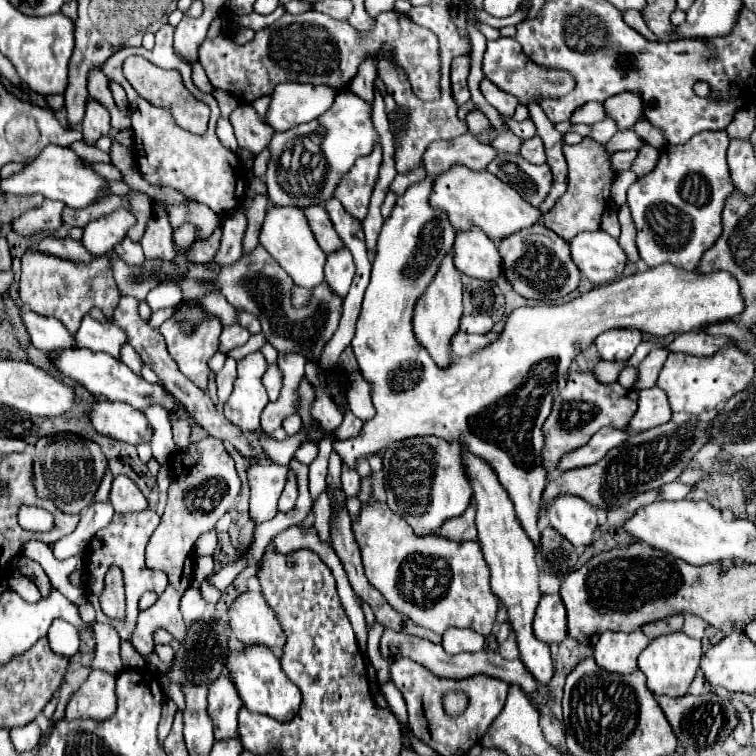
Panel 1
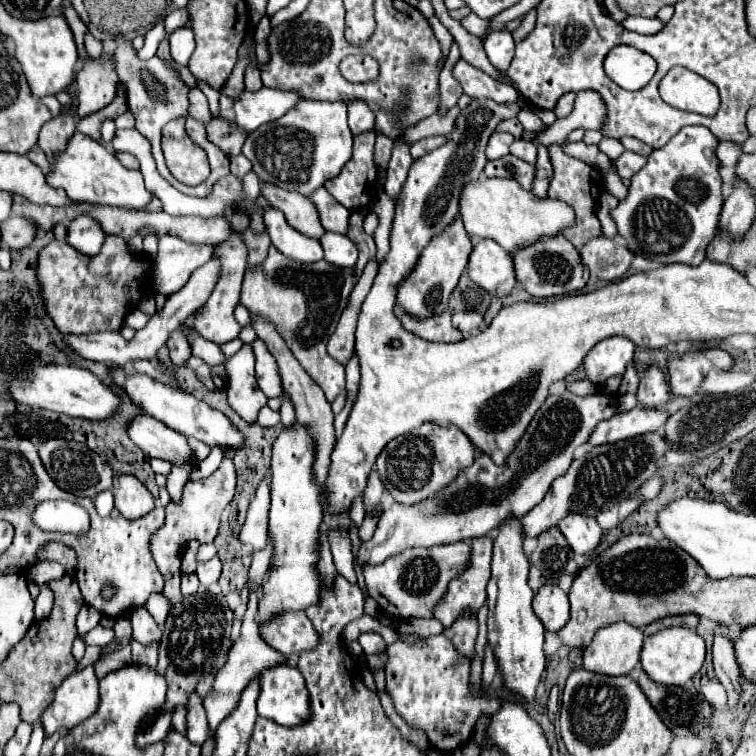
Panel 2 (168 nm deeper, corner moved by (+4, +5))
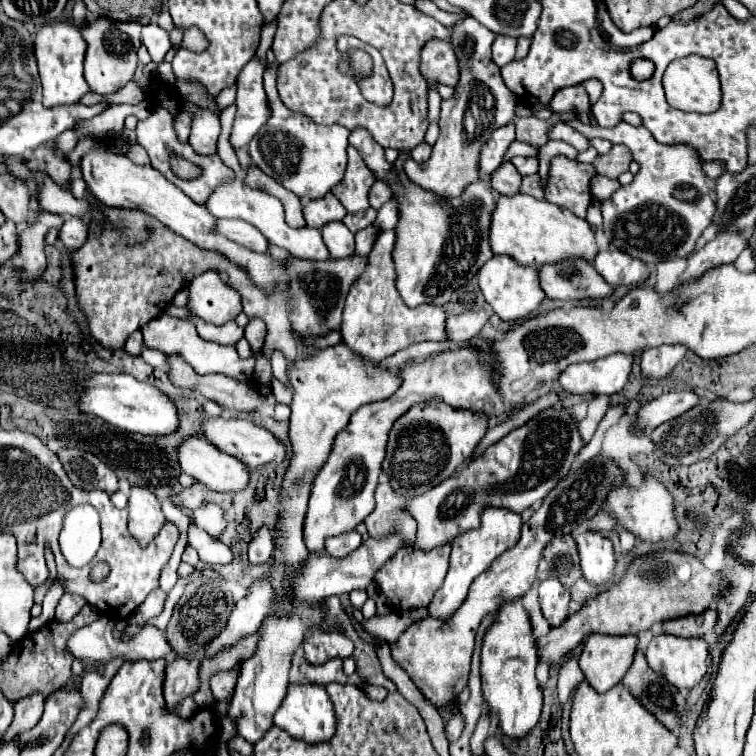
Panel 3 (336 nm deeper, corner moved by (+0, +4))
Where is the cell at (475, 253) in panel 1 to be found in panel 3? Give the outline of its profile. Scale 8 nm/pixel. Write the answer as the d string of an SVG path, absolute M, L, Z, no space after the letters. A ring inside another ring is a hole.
M494 256L478 270L478 282L480 290L484 294L484 300L492 306L492 310L508 322L528 320L534 310L544 302L546 294L542 294L540 280L538 280L538 268L532 266L520 266L510 256Z

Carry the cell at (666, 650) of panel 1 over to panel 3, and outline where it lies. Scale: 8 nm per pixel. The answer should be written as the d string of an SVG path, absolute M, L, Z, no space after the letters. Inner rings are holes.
M672 634L654 636L646 648L648 666L676 688L694 688L708 672L708 644L704 638L678 638Z

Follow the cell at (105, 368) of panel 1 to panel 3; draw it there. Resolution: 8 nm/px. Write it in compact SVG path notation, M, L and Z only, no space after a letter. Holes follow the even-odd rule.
M206 416L202 430L204 430L206 440L210 440L214 446L222 448L230 456L236 456L238 460L242 460L250 468L256 468L256 466L262 466L262 464L282 464L286 460L284 442L280 442L280 438L276 438L272 432L268 432L266 428L254 424L248 418L224 420L224 418Z

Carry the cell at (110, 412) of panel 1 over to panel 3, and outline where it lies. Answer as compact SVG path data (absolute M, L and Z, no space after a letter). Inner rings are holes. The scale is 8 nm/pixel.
M188 438L178 448L178 460L186 474L214 492L240 492L250 484L250 468L238 458L214 448L206 438Z

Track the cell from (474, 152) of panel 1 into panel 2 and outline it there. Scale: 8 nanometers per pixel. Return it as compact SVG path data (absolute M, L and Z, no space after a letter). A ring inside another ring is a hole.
M446 135L424 137L424 139L416 141L416 143L410 147L410 153L412 153L414 159L420 159L422 155L426 155L426 153L430 153L430 151L434 151L434 149L438 149L438 147L442 147L442 145L446 145L446 143L448 143L448 137L446 137Z

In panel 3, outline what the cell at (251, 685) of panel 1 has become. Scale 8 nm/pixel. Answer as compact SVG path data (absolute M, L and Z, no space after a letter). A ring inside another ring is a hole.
M292 684L288 686L288 694L274 716L274 724L288 732L292 738L304 740L308 744L322 744L336 732L334 704L330 704L328 692L318 684Z

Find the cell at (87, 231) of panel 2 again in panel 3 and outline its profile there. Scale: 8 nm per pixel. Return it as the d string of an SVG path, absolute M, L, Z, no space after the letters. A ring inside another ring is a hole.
M70 218L62 224L60 232L58 232L58 238L62 240L64 248L70 252L78 250L86 238L88 238L88 224L84 220L78 220L78 218Z

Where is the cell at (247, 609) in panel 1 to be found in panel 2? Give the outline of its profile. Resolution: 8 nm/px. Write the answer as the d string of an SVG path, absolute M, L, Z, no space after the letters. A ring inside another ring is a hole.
M302 611L290 613L290 615L278 615L278 619L274 619L274 623L266 623L266 627L260 625L260 635L270 647L274 647L282 655L298 655L300 651L312 649L318 643L318 633L316 633L314 625L310 623L310 619L306 615L302 615Z

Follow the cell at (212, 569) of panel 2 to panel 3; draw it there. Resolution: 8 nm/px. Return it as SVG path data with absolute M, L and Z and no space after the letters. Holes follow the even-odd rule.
M196 526L188 528L188 542L198 550L200 558L208 564L226 564L226 562L230 562L230 548L226 544L220 544L214 538L210 538L204 530L200 530ZM214 542L218 542L216 548L214 548Z

